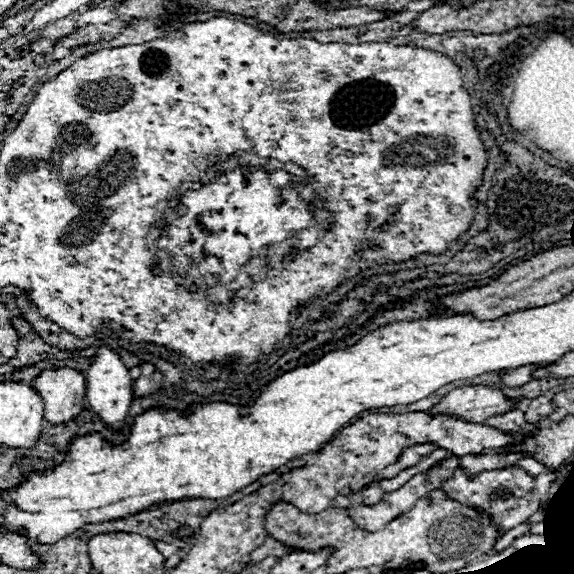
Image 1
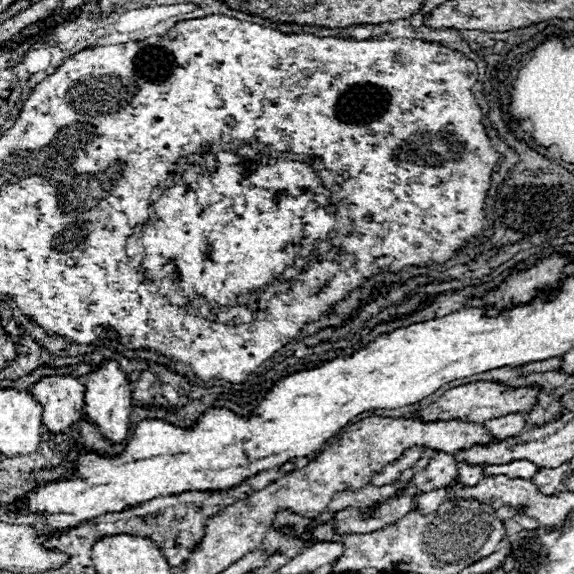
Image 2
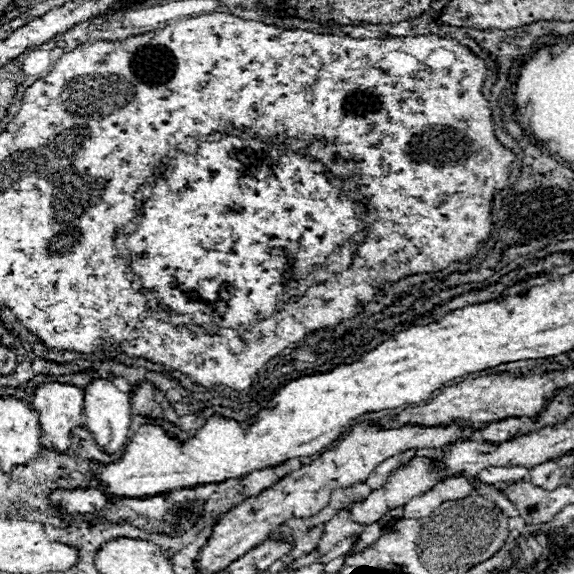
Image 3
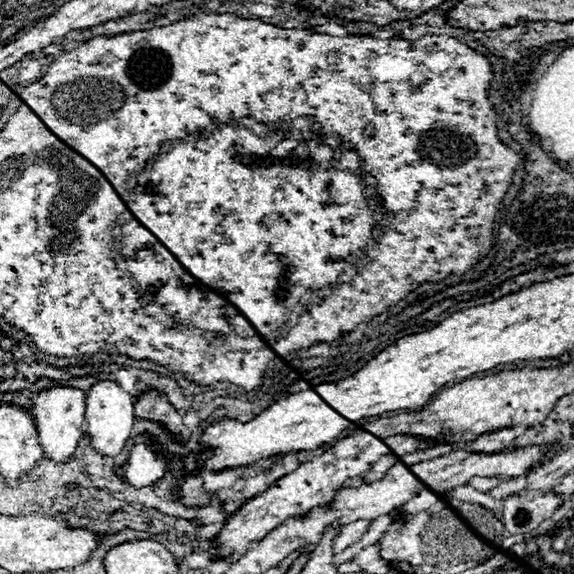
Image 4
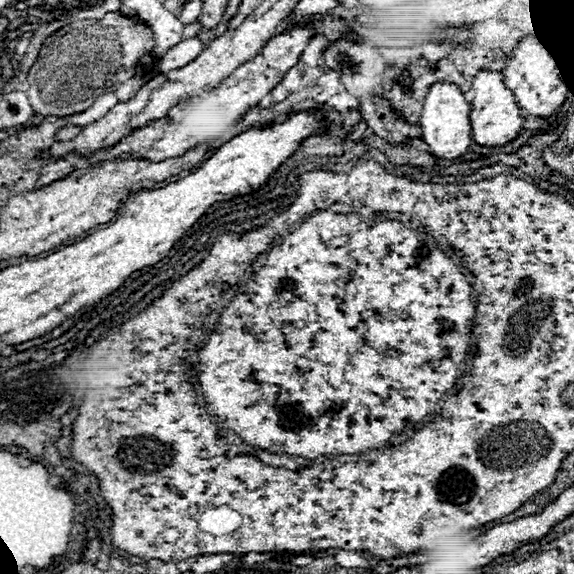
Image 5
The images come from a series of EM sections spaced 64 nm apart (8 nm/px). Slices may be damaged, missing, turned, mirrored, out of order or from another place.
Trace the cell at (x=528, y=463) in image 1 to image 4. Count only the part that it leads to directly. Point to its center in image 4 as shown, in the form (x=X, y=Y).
(x=482, y=484)

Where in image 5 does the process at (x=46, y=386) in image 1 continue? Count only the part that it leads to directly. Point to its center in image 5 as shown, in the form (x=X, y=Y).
(x=496, y=118)

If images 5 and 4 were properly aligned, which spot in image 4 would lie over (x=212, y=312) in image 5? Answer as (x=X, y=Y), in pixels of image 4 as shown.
(x=360, y=280)

